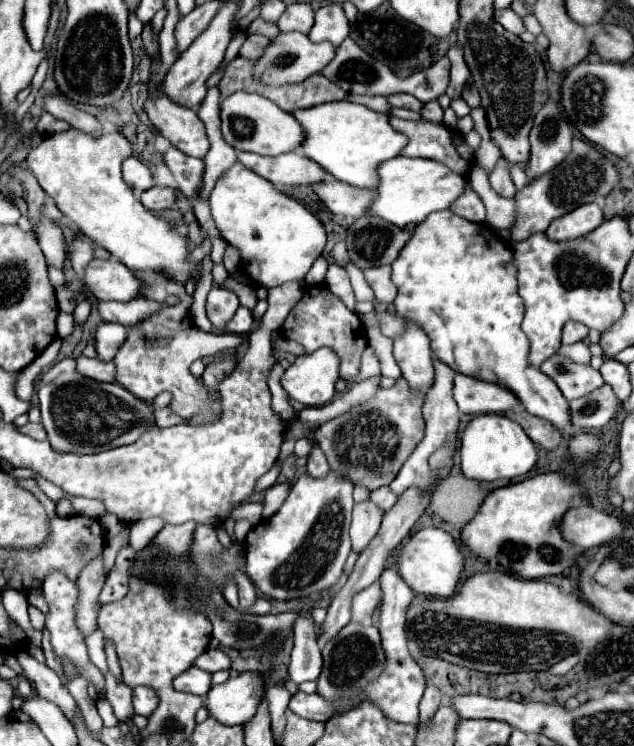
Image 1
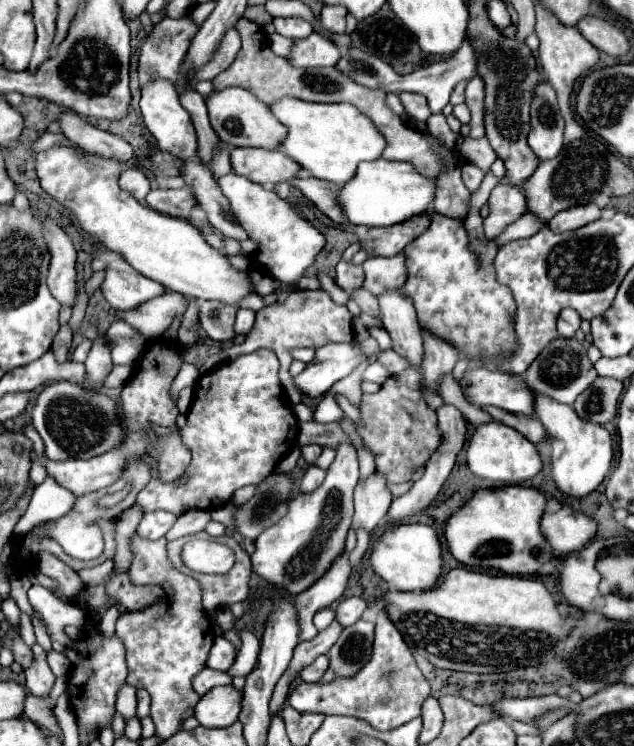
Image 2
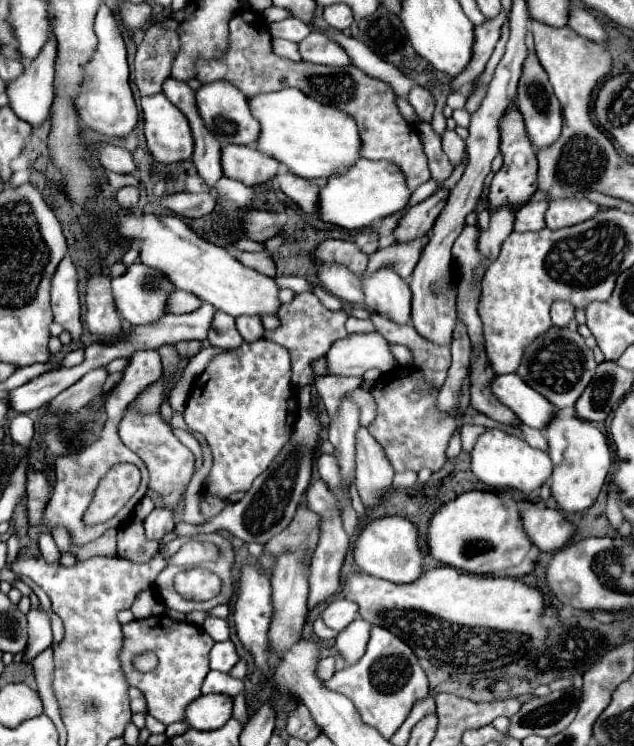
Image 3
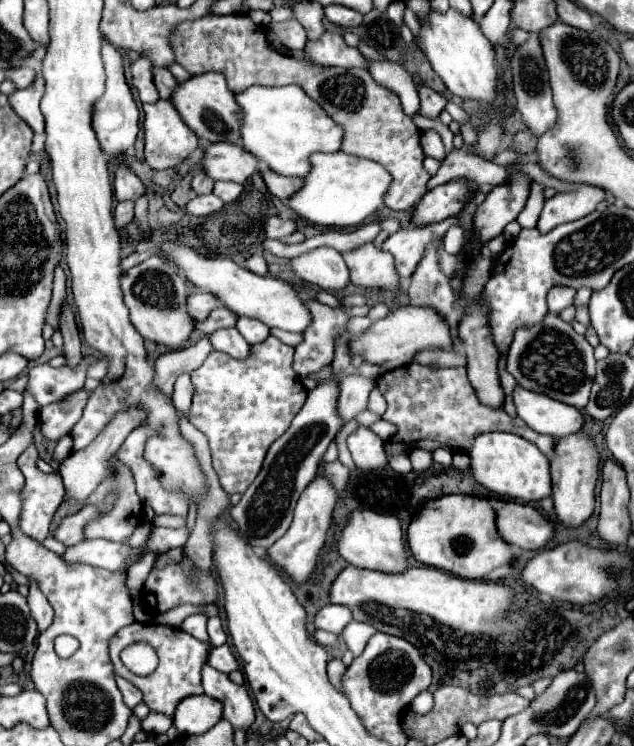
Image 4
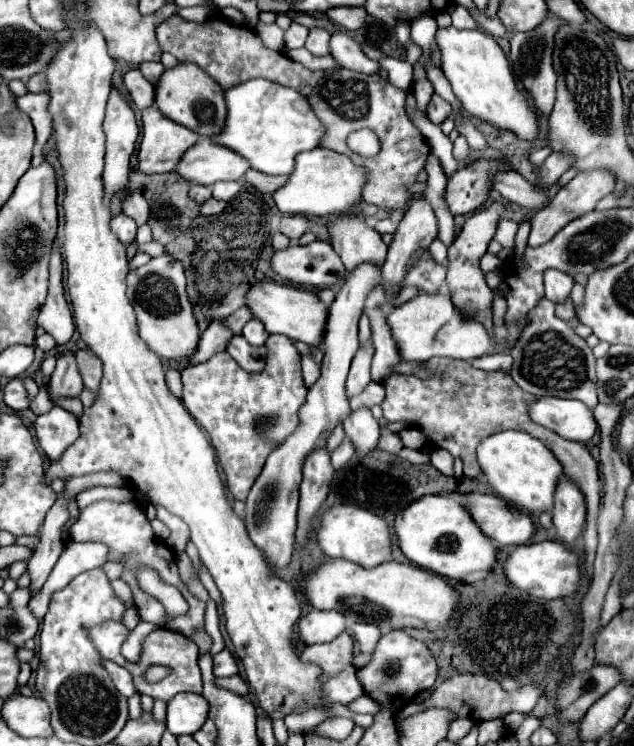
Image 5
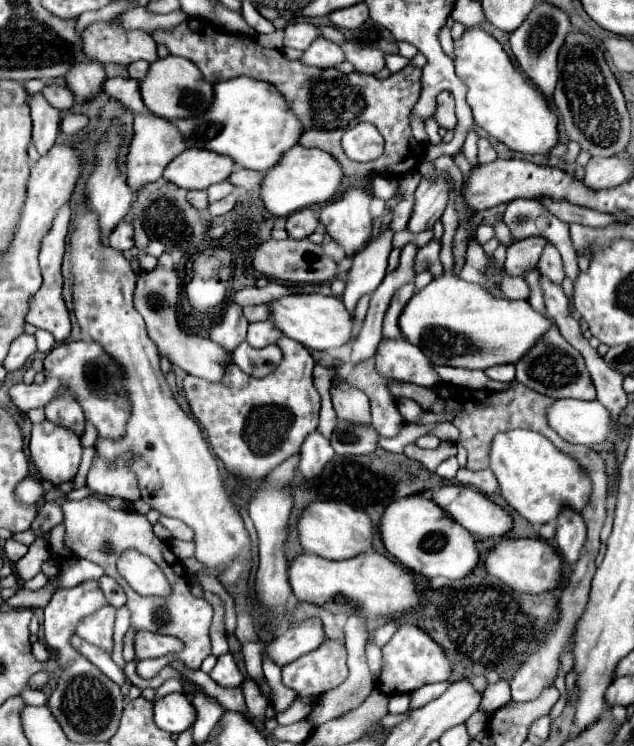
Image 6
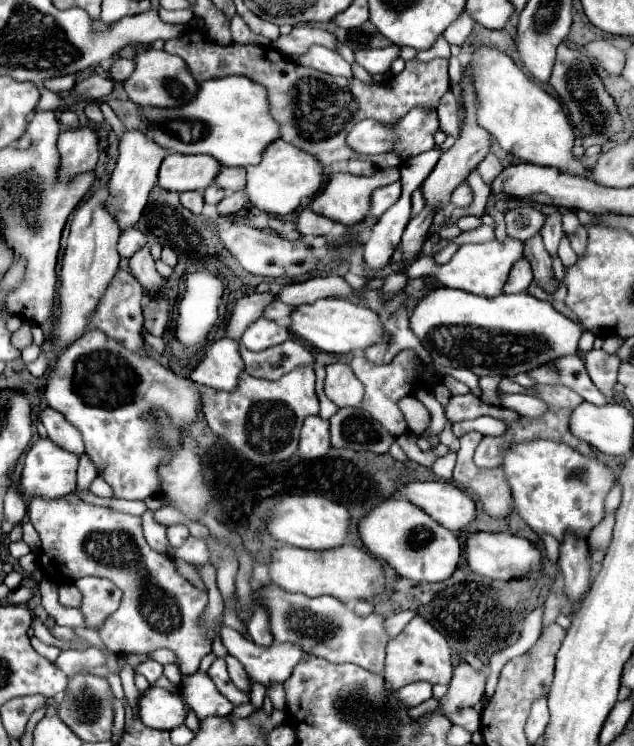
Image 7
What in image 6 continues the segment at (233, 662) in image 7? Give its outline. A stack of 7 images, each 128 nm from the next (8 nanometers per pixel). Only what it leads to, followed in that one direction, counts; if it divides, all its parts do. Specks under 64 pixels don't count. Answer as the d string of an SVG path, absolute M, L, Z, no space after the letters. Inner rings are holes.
M244 678L242 682L242 692L244 692L244 698L246 698L246 706L248 706L248 712L254 716L254 718L260 718L262 722L266 720L264 716L264 710L268 706L268 698L260 692L258 684L250 678Z

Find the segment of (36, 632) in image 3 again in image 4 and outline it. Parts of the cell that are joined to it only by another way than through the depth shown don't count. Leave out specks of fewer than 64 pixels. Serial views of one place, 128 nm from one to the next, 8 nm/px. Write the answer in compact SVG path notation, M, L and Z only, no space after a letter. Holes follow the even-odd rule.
M30 578L30 592L28 592L28 606L32 610L32 616L38 624L38 630L46 630L52 624L52 606L48 604L46 596L42 594L42 590L38 588L38 582L34 578Z

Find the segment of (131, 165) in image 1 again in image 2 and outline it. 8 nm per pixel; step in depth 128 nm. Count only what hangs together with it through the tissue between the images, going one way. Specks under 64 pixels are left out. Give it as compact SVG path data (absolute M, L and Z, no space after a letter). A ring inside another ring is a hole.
M124 170L120 174L120 188L124 192L130 192L132 196L136 196L138 202L142 202L152 186L150 186L150 180L148 180L148 176L144 172L140 172L140 170Z

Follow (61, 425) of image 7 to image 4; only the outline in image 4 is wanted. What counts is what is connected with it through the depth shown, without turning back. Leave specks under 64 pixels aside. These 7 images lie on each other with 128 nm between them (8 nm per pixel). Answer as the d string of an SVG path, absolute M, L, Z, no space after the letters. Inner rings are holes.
M70 306L64 308L64 318L62 318L62 324L60 324L60 332L64 336L66 366L74 368L74 366L80 364L82 352L80 352L80 334L78 334L78 328L76 328L76 322L74 322Z

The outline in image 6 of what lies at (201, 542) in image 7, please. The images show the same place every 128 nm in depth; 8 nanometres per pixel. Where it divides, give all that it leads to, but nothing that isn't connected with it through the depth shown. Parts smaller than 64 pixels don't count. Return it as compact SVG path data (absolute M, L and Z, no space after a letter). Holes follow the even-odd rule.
M172 540L172 542L170 542L170 548L172 548L172 552L174 552L180 560L186 560L186 558L194 556L194 542L180 542L180 540Z

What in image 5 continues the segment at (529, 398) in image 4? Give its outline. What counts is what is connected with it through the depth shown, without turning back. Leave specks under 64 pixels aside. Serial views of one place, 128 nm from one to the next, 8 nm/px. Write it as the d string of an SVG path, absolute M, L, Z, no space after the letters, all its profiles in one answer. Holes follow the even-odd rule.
M538 398L530 416L536 424L560 434L572 442L588 442L596 434L596 418L592 410L580 400L564 400L564 398Z

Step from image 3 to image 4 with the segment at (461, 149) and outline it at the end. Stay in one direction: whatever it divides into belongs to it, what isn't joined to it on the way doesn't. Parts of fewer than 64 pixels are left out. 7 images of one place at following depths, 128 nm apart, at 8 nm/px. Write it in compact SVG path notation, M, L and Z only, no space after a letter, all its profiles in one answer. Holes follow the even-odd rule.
M454 150L444 158L444 162L442 162L440 170L436 172L436 176L432 176L428 180L426 190L432 190L440 184L446 184L454 178L468 178L468 180L474 180L478 186L482 186L482 184L502 186L510 180L504 166L498 166L498 164L486 162L478 156L470 156L466 152Z

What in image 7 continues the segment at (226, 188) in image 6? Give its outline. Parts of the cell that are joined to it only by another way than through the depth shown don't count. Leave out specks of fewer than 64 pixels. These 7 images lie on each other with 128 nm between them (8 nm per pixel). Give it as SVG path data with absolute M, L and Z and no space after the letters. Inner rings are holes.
M212 184L212 186L208 186L206 190L204 190L204 202L206 204L218 204L222 198L224 198L224 190L222 188L218 188L216 184Z

